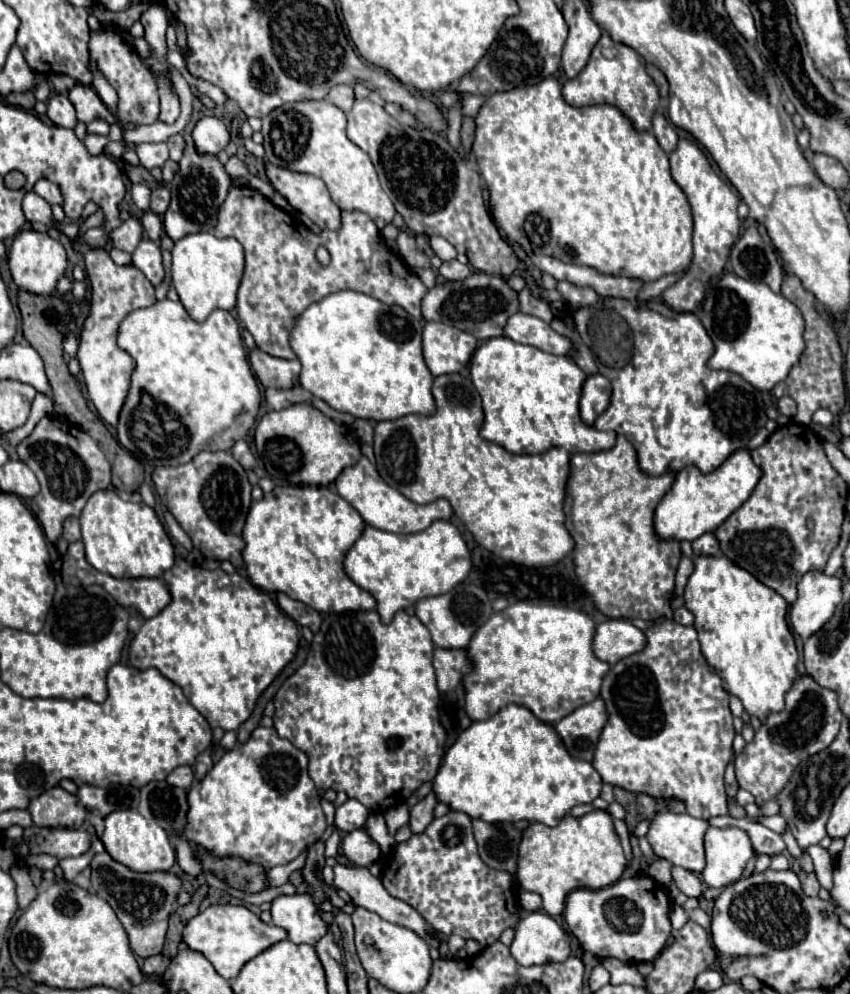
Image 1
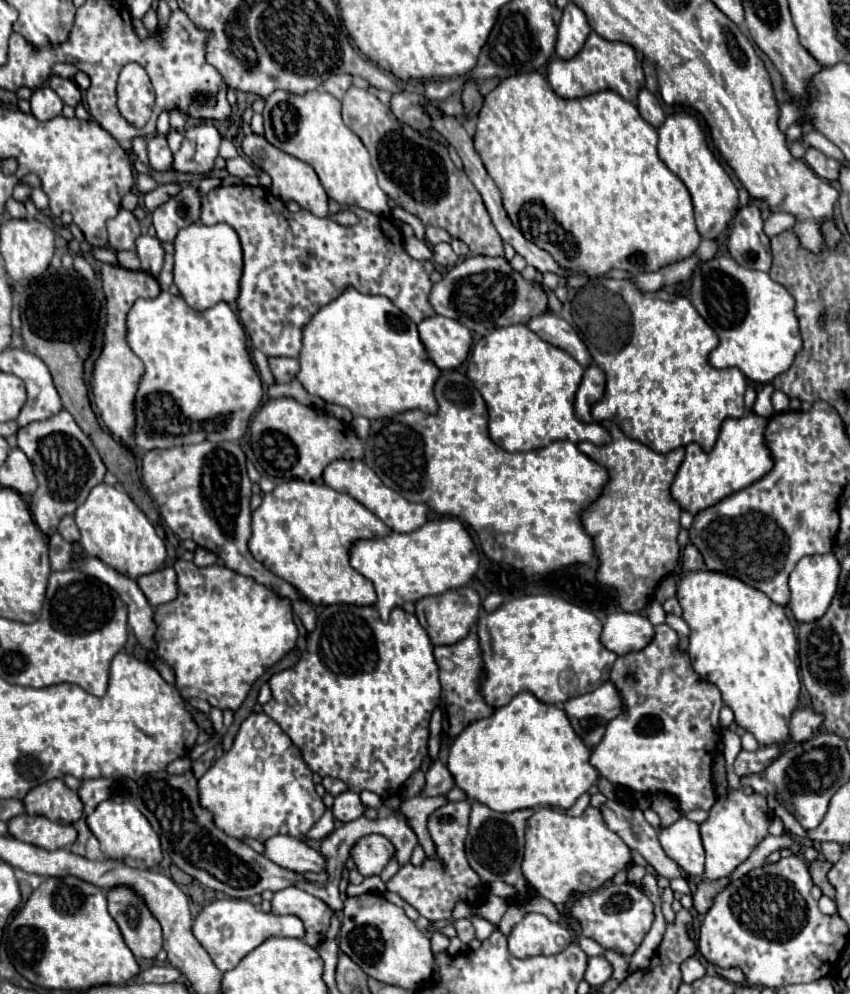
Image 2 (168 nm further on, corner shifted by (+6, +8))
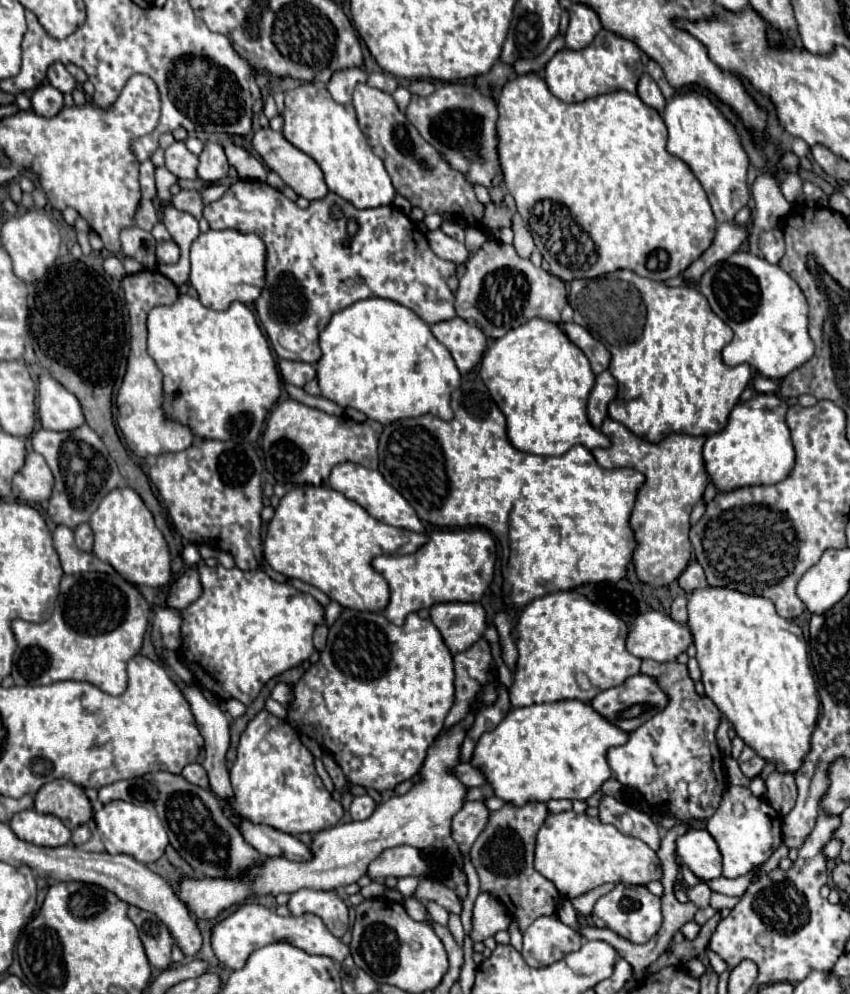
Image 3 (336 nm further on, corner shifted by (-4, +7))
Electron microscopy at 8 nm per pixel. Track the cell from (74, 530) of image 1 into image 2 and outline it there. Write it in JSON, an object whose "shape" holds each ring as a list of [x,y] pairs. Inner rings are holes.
{"shape":[[[70,514],[60,520],[58,532],[60,532],[60,534],[64,536],[64,540],[68,540],[68,542],[74,542],[74,540],[80,538],[80,532],[78,532],[78,526],[76,526],[76,522],[74,522],[74,516],[70,516]]]}

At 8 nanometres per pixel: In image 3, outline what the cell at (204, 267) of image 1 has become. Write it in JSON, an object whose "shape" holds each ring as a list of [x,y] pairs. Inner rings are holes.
{"shape":[[[206,231],[192,243],[190,251],[192,271],[190,285],[198,291],[202,305],[224,311],[234,301],[254,303],[266,283],[266,245],[256,235],[242,235],[238,231]]]}

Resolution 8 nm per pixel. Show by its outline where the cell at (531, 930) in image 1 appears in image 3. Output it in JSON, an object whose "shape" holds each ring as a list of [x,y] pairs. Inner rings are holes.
{"shape":[[[538,917],[524,931],[522,957],[530,967],[548,967],[560,961],[564,955],[578,951],[584,937],[572,927],[564,925],[558,917]]]}

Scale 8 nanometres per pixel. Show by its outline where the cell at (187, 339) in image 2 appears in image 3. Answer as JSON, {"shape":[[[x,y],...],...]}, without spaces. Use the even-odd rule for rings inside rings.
{"shape":[[[180,295],[174,305],[154,307],[148,313],[148,355],[164,375],[164,413],[188,425],[204,439],[254,443],[268,411],[280,397],[280,377],[274,355],[254,313],[244,303],[232,303],[228,311],[214,311],[204,307],[196,297]]]}

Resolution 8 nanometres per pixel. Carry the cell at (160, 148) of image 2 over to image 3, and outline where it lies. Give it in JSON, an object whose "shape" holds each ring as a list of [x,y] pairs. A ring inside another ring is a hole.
{"shape":[[[176,141],[166,151],[166,167],[178,177],[178,179],[198,179],[198,155],[186,149],[184,143]]]}

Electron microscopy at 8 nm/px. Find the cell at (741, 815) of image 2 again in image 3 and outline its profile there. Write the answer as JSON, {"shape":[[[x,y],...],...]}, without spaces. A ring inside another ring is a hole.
{"shape":[[[730,785],[722,795],[720,807],[706,821],[706,831],[714,837],[724,857],[724,873],[722,873],[724,877],[734,879],[740,875],[748,875],[752,869],[760,867],[782,843],[780,819],[766,815],[762,807],[770,807],[766,799],[754,797],[748,787]]]}

